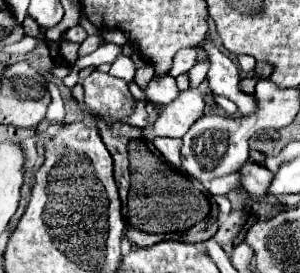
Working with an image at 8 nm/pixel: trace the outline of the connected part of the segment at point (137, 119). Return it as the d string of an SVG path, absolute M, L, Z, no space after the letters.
M136 101L136 109L134 113L128 117L128 125L144 129L148 123L148 111L146 111L146 103L144 101Z

